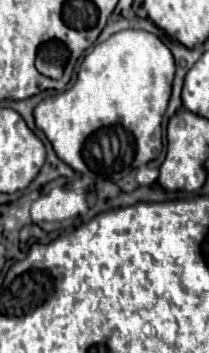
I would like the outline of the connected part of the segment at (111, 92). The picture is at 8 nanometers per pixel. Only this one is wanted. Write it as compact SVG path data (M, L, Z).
M139 29L119 31L85 55L73 87L35 107L35 125L73 171L91 179L123 179L163 149L161 121L173 75L173 55L159 37Z

